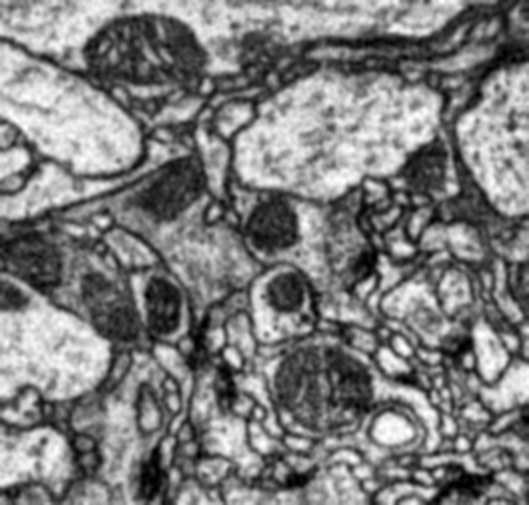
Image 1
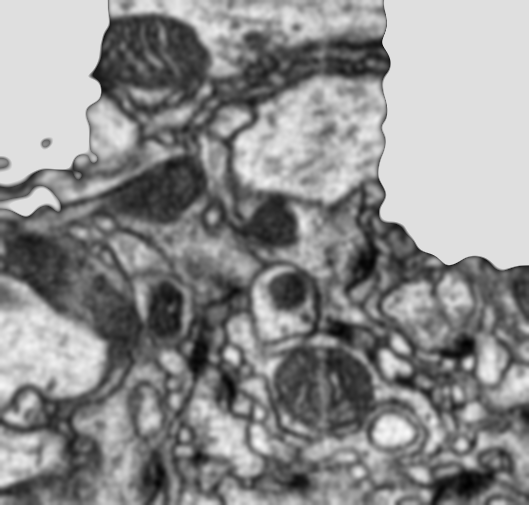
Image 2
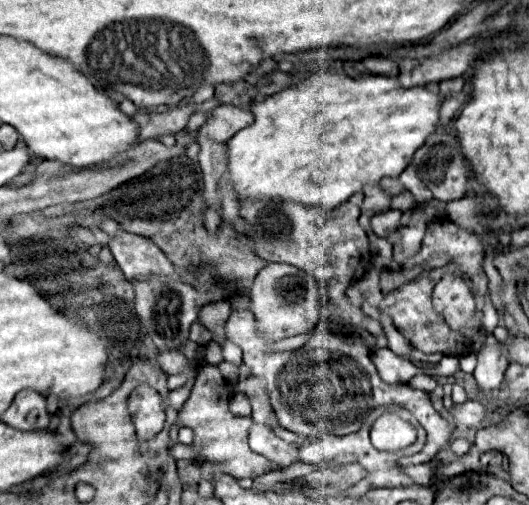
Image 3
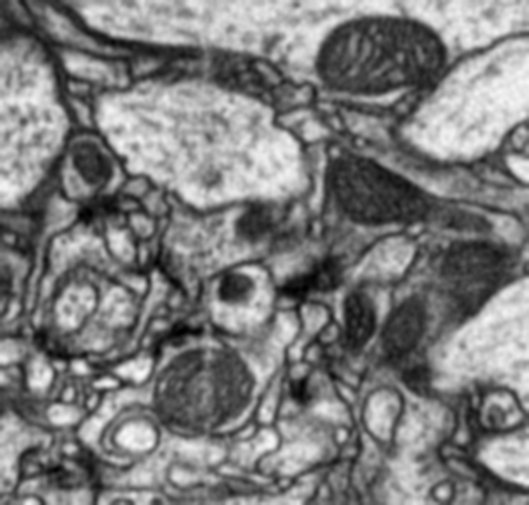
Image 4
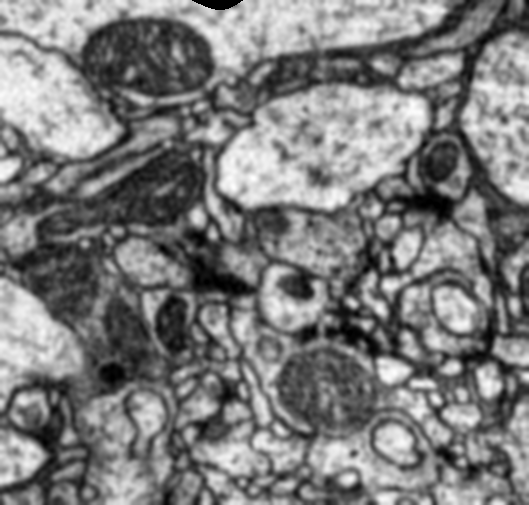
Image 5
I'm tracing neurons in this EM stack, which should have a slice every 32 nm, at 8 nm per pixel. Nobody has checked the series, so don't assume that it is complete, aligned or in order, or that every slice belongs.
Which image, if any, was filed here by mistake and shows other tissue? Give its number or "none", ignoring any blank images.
none

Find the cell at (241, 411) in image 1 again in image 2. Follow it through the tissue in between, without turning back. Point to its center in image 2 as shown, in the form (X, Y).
(241, 404)

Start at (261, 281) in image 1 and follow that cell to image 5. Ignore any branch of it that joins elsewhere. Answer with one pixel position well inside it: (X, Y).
(291, 302)

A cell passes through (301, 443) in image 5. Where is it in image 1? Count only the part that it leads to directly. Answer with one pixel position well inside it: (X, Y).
(260, 439)

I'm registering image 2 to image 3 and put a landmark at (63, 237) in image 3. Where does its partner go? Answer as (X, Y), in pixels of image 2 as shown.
(63, 237)

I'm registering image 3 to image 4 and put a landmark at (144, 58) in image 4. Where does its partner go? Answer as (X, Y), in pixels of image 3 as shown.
(384, 58)

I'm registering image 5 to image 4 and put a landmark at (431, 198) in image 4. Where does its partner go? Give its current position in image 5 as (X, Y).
(97, 198)

